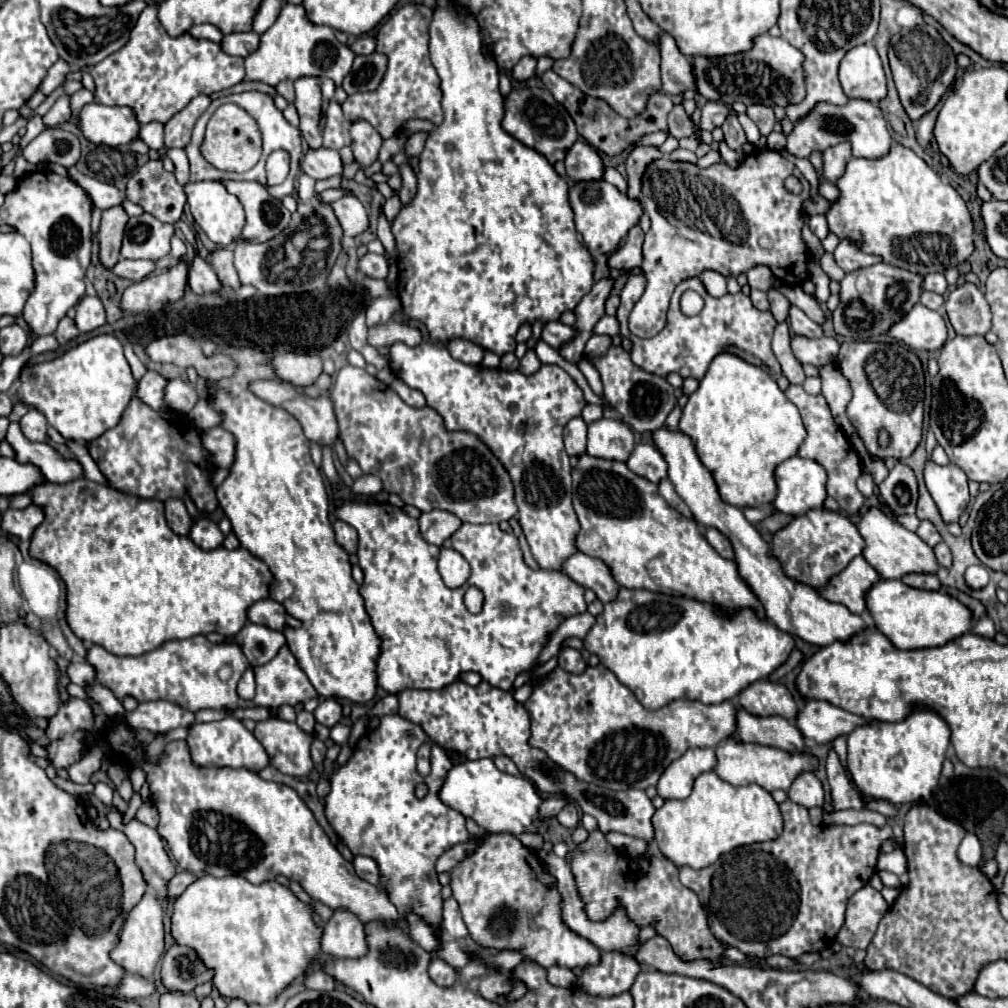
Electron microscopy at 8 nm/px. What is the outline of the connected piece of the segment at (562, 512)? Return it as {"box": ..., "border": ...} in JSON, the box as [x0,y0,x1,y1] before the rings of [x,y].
{"box":[390,342,586,570],"border":[[[396,342],[390,346],[390,370],[396,378],[408,384],[414,390],[420,390],[430,408],[436,408],[444,418],[448,430],[464,430],[478,436],[492,454],[508,470],[514,484],[514,502],[518,506],[518,522],[528,540],[530,552],[540,568],[560,570],[562,562],[576,552],[574,534],[578,532],[578,518],[572,508],[570,490],[570,456],[562,444],[562,430],[570,418],[580,416],[586,406],[580,386],[570,378],[566,370],[554,364],[544,364],[536,374],[522,374],[520,370],[502,370],[502,368],[484,368],[464,364],[450,356],[446,348],[432,346],[428,342],[418,344],[416,348]]]}

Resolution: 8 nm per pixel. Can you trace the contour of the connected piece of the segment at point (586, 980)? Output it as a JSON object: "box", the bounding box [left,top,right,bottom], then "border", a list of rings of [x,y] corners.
{"box":[580,952,640,998],"border":[[[604,952],[598,966],[588,966],[582,972],[580,986],[592,996],[610,998],[628,992],[638,972],[640,964],[634,958],[618,952]]]}

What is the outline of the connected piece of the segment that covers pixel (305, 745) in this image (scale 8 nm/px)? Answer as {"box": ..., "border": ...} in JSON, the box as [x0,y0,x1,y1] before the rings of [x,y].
{"box":[254,716,314,776],"border":[[[276,716],[260,720],[254,730],[256,740],[266,748],[270,766],[288,776],[308,776],[314,768],[310,744],[314,736],[304,732],[296,722],[286,722]]]}

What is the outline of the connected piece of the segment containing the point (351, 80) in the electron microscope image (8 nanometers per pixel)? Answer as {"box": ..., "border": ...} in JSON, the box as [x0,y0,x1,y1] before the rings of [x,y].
{"box":[342,52,388,94],"border":[[[374,52],[368,56],[356,56],[350,74],[344,78],[342,88],[346,94],[356,92],[372,92],[380,86],[388,68],[388,58],[382,52]]]}

